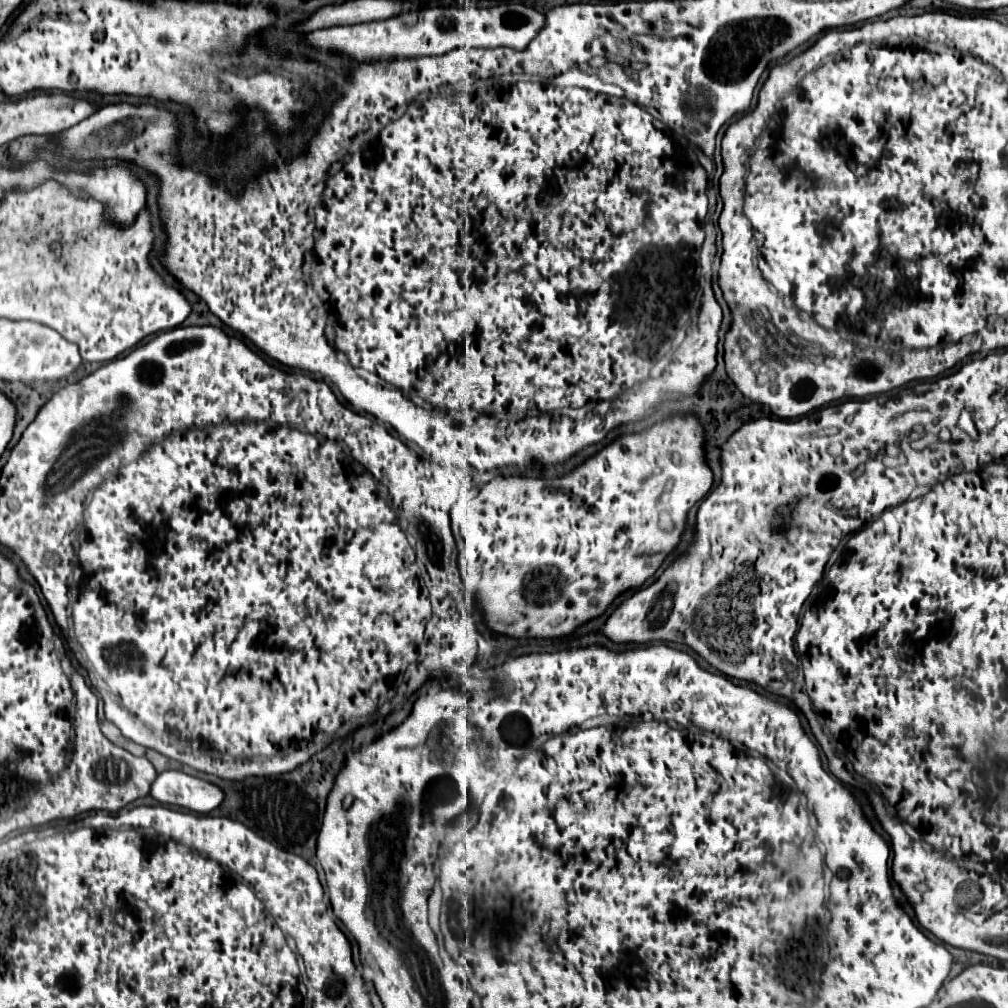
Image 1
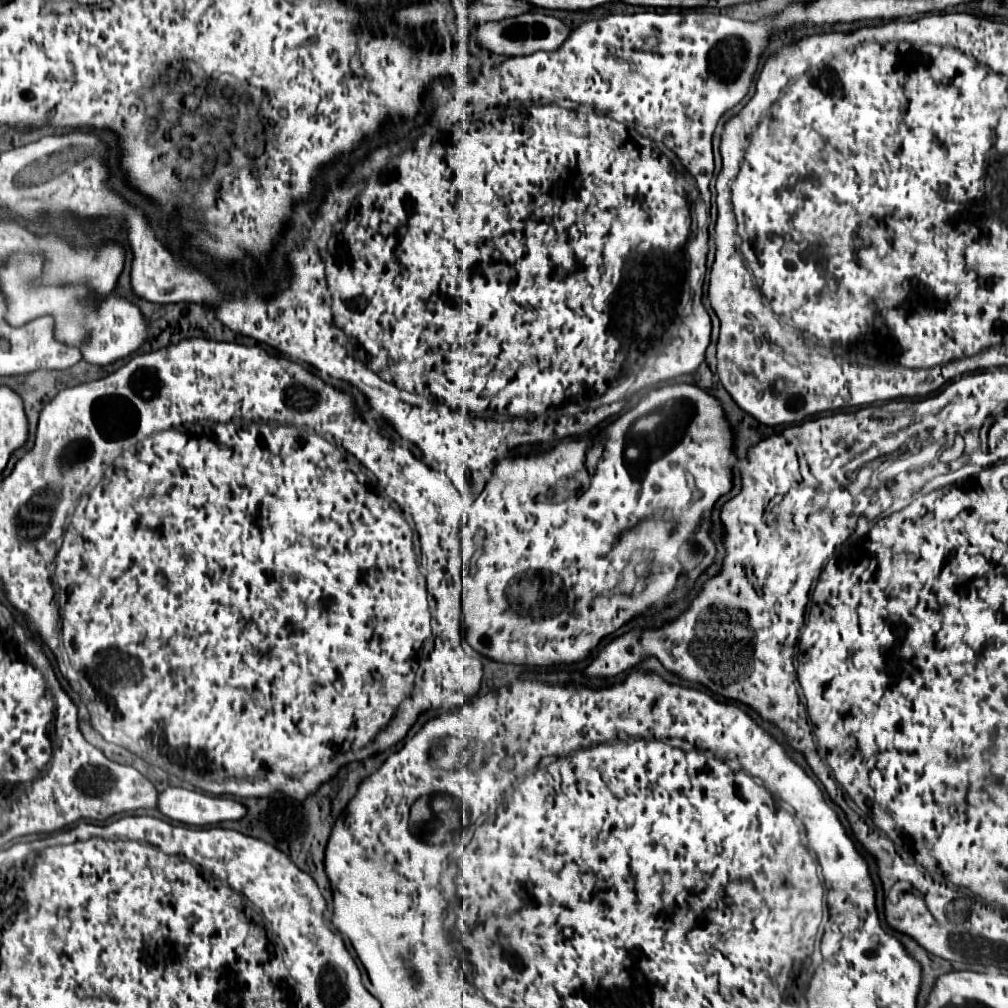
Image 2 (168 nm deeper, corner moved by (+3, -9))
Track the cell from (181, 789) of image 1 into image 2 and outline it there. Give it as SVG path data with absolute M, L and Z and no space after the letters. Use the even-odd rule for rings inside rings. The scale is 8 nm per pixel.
M168 786L164 792L158 794L158 810L170 820L190 826L240 820L246 814L246 808L236 800L208 796L204 792L186 790L180 786Z

